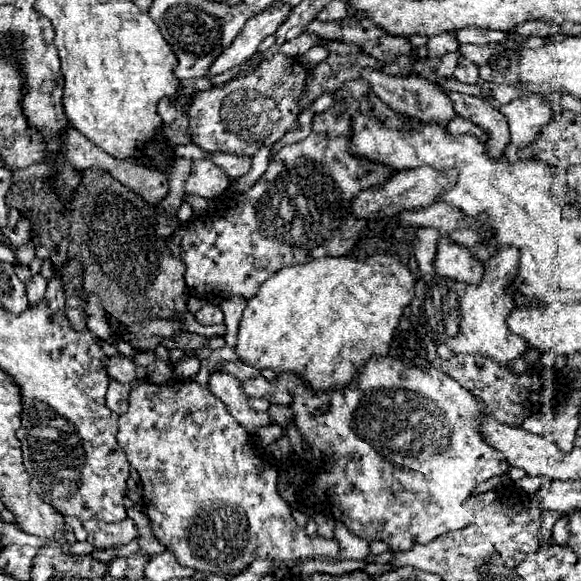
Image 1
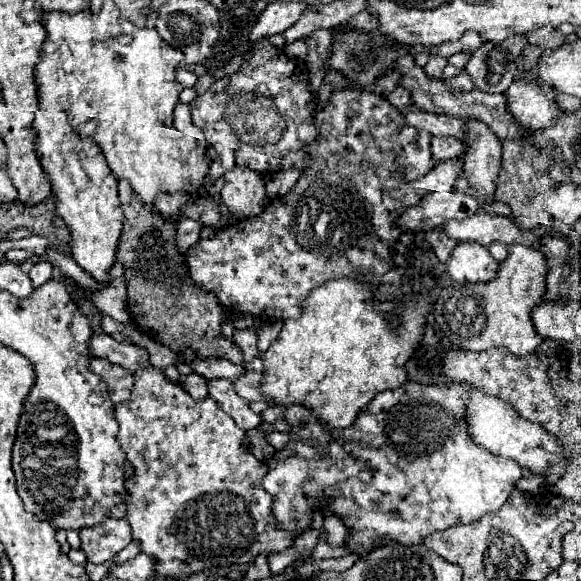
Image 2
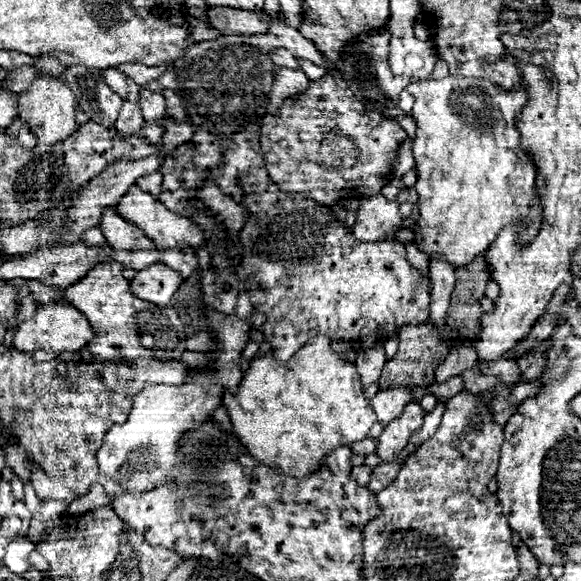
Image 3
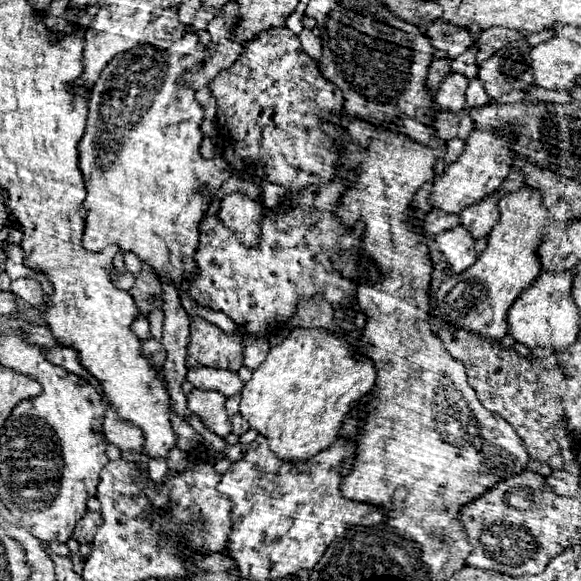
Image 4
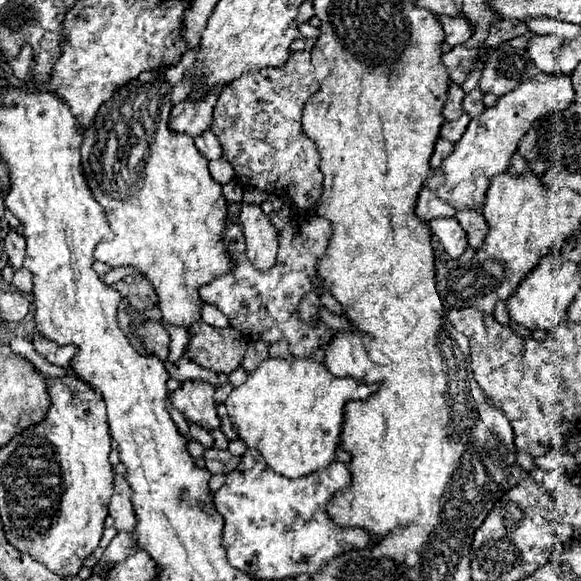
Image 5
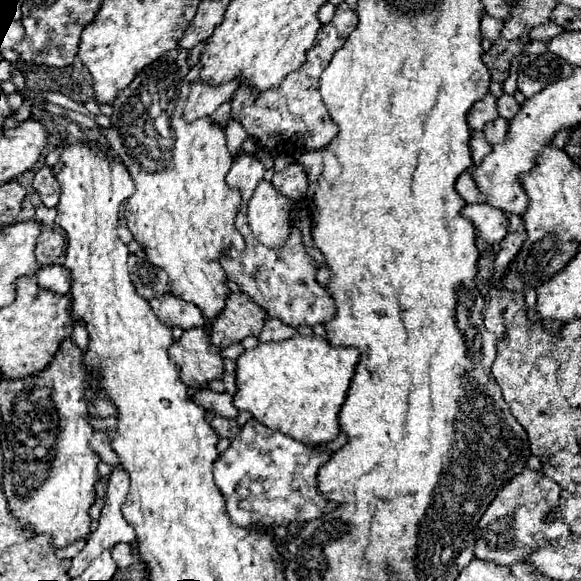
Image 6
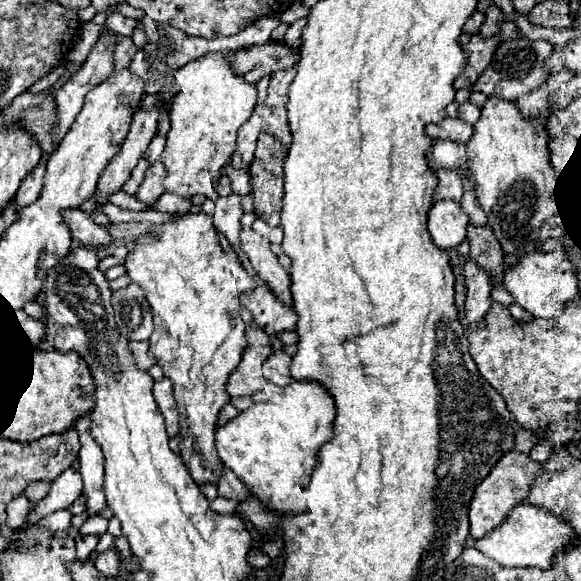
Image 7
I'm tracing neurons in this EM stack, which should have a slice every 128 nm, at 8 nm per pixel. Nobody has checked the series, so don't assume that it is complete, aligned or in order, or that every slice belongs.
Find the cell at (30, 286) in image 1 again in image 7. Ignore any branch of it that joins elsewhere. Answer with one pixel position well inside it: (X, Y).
(30, 190)

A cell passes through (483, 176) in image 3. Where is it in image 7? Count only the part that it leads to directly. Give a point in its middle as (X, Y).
(200, 309)

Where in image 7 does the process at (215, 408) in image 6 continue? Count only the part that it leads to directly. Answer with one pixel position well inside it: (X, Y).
(231, 488)

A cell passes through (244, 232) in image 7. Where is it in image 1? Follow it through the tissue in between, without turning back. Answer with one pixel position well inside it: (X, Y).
(207, 182)

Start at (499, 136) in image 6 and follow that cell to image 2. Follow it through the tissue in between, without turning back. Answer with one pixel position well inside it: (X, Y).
(401, 98)

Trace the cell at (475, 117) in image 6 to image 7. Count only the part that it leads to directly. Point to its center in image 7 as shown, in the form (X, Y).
(453, 130)

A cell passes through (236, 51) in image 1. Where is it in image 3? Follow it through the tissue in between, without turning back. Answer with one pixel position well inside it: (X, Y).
(222, 84)

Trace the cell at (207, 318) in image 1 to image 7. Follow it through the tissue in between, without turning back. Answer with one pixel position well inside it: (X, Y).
(277, 371)

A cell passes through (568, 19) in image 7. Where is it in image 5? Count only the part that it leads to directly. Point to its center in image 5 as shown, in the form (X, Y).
(506, 30)

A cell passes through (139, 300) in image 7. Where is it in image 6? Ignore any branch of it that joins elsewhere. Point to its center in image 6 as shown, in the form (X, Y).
(144, 276)

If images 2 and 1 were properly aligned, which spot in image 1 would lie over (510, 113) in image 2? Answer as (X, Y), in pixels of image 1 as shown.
(520, 108)

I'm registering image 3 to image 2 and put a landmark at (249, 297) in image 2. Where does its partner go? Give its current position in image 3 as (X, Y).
(374, 316)

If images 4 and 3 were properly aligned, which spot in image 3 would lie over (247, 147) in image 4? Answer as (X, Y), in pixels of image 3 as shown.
(363, 176)

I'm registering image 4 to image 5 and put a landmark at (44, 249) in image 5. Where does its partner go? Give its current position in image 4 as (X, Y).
(35, 250)

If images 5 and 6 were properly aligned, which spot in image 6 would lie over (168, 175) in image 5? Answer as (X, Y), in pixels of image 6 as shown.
(189, 134)

